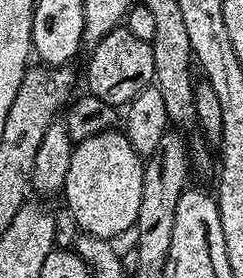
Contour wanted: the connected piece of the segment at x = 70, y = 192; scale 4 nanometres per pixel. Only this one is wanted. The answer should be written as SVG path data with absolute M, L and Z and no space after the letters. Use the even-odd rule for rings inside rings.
M113 128L103 130L98 136L75 143L70 156L70 172L66 172L66 184L62 191L66 209L73 213L79 229L99 238L116 240L119 234L133 229L138 216L138 204L142 204L142 184L144 183L145 159L130 144L127 134Z

